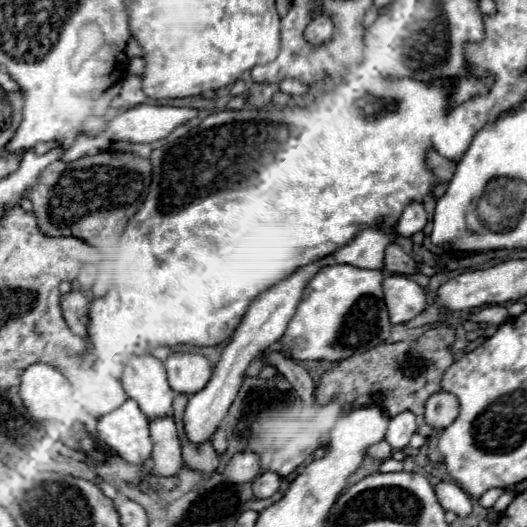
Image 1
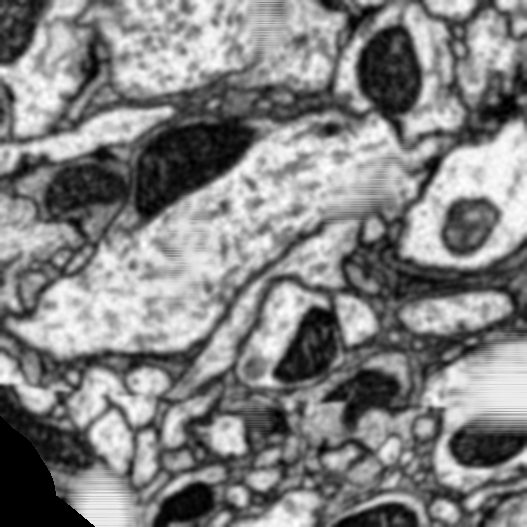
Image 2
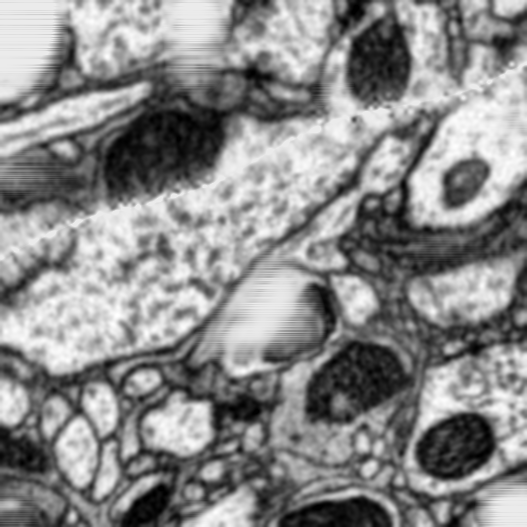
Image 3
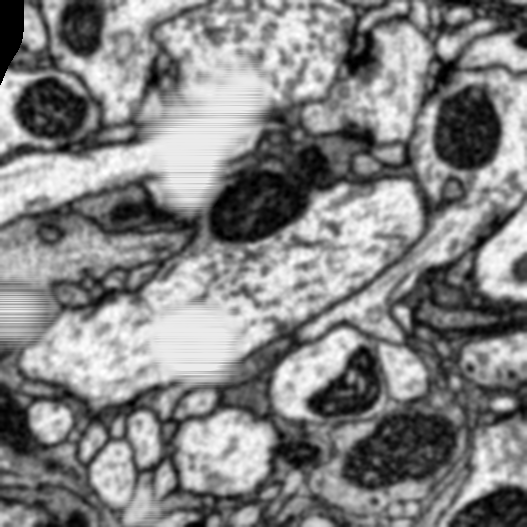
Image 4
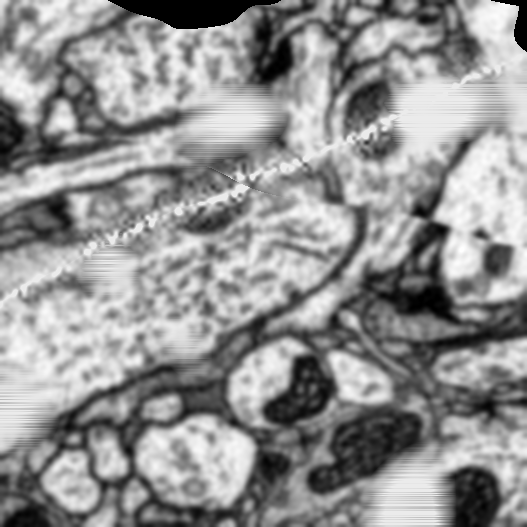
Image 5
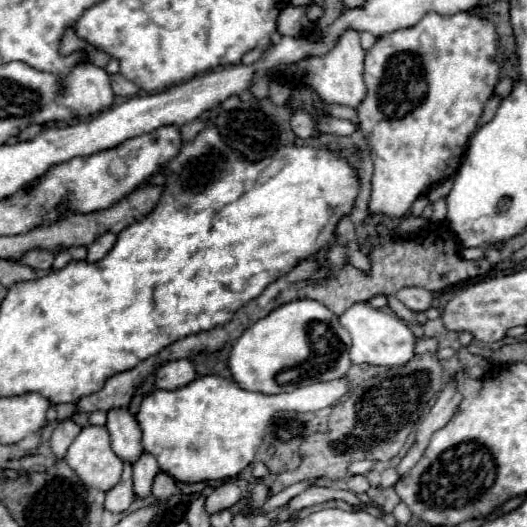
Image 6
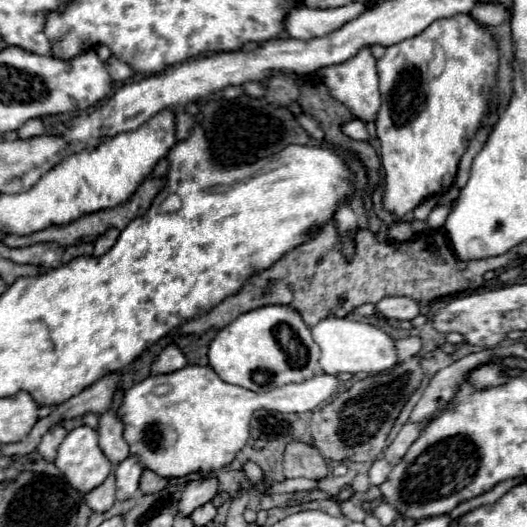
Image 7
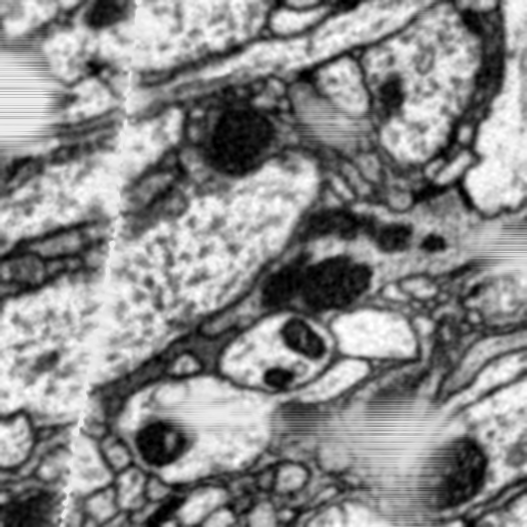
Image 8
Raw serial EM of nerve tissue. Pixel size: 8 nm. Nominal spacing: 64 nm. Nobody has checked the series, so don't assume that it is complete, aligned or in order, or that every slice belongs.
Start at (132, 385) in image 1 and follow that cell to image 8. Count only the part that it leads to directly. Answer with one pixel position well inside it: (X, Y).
(116, 454)

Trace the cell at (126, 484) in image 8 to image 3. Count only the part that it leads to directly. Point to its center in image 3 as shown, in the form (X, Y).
(130, 445)

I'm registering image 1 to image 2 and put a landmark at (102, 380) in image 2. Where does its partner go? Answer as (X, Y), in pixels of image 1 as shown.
(147, 380)

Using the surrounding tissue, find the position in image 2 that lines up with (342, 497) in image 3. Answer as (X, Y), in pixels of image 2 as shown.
(371, 510)

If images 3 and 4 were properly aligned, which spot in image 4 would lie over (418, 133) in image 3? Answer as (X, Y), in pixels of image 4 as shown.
(493, 210)

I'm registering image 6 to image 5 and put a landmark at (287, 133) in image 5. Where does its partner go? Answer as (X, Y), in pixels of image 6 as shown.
(314, 85)

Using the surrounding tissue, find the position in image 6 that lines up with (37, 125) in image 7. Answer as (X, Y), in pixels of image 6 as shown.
(31, 136)

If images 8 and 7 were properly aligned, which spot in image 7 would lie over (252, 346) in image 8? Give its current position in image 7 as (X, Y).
(236, 342)

